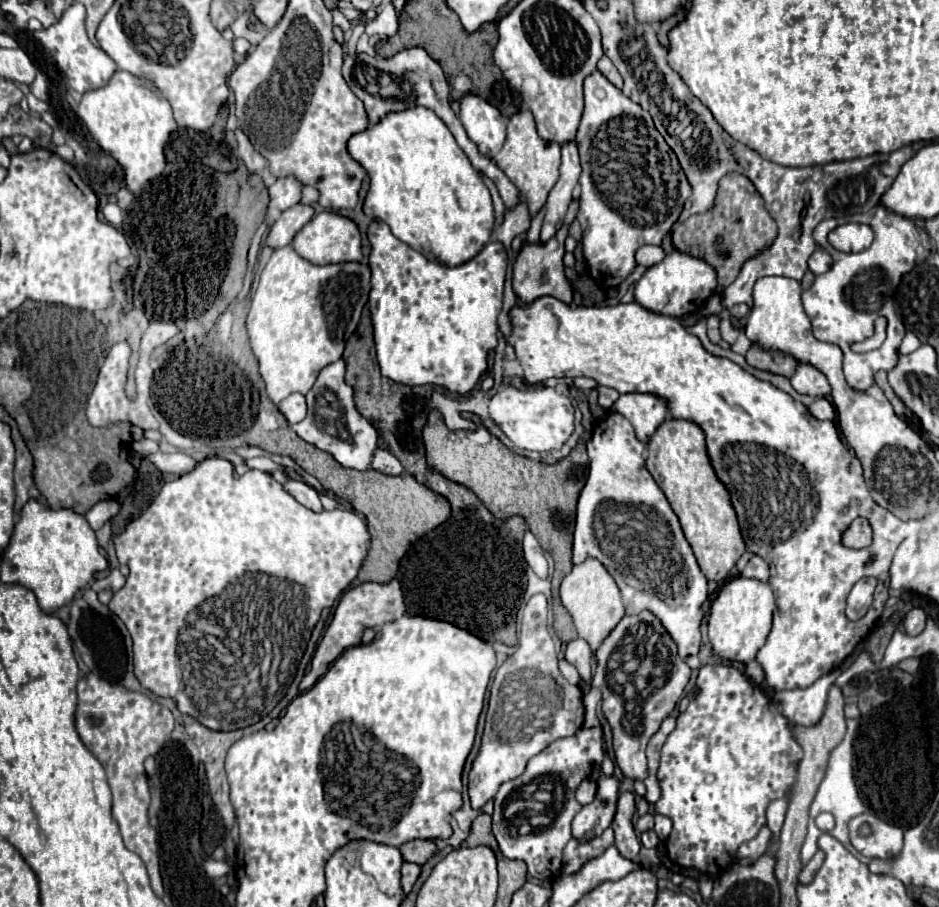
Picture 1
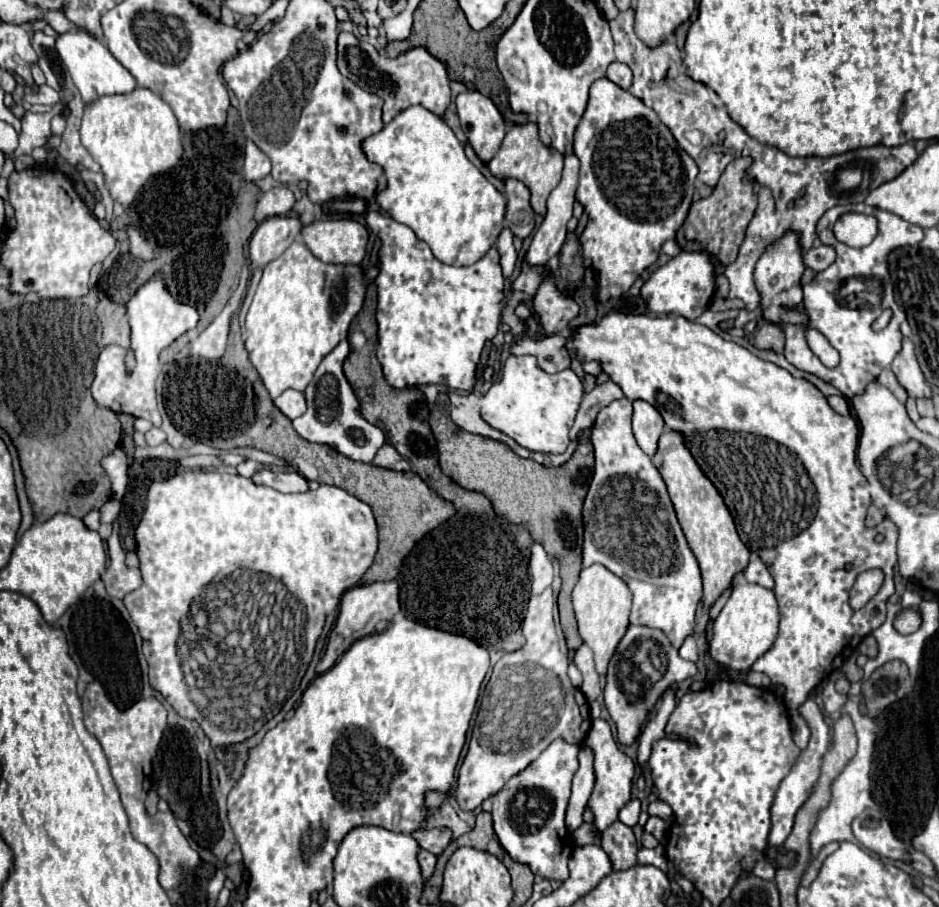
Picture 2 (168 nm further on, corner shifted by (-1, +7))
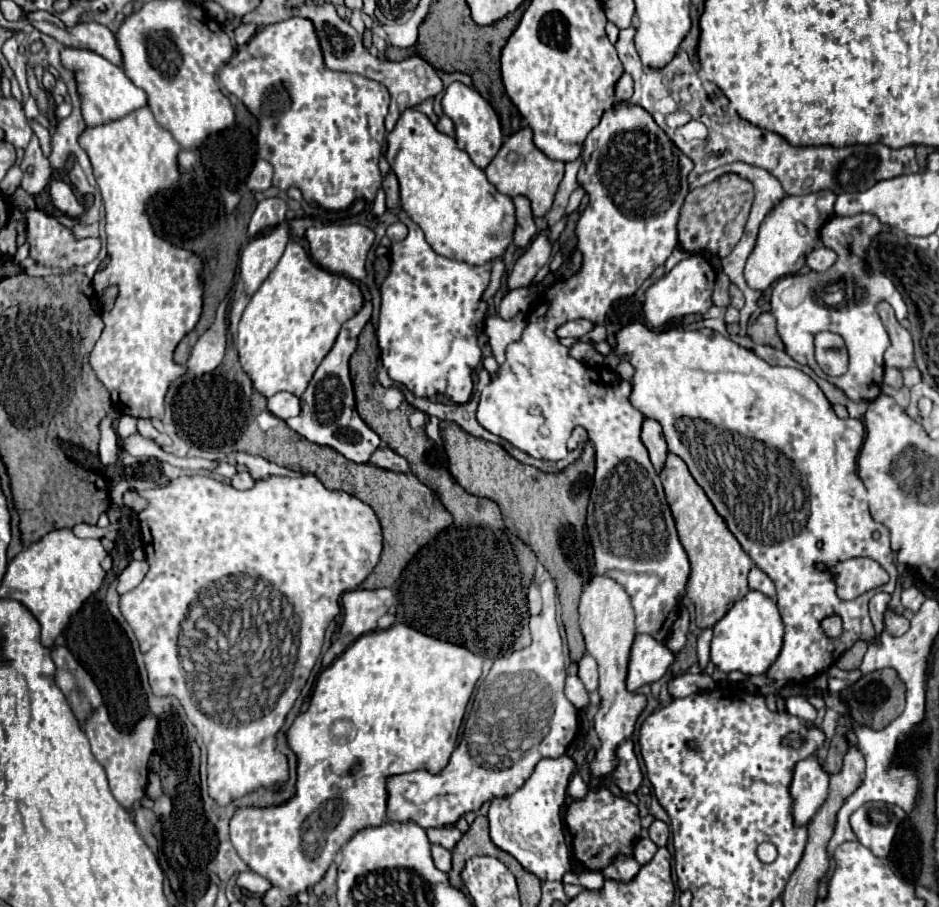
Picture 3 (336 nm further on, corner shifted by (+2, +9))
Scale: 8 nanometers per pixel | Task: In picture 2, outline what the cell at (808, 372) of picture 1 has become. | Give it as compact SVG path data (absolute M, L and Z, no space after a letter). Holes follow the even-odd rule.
M859 203L859 205L833 207L827 213L823 213L823 217L817 223L817 237L821 239L821 243L831 243L831 247L835 247L837 259L825 271L817 273L809 285L803 287L803 293L805 293L803 305L805 305L805 313L809 317L809 327L819 329L831 341L831 345L835 349L839 349L841 363L835 369L827 369L807 347L803 327L799 327L799 325L785 325L783 327L785 339L787 339L785 341L785 357L797 369L817 375L825 383L831 383L833 387L837 387L847 399L851 399L853 395L863 393L865 385L869 381L877 379L877 375L885 367L891 365L891 361L895 359L895 355L901 349L899 325L905 319L905 313L903 313L903 309L899 309L899 305L893 299L893 285L891 285L891 275L887 269L887 257L889 257L891 249L921 243L923 241L923 229L919 225L903 221L897 215L891 215L891 213L881 211L877 207L869 207L865 203ZM849 211L869 213L869 215L875 215L879 221L879 235L873 239L873 243L867 249L853 249L853 247L841 245L833 235L835 221L843 213L849 213ZM851 279L857 279L857 281L851 281ZM855 283L861 283L861 285L855 287ZM847 285L851 285L851 287L847 287ZM887 307L893 311L893 319L889 321L889 325L883 331L875 333L871 329L871 323Z

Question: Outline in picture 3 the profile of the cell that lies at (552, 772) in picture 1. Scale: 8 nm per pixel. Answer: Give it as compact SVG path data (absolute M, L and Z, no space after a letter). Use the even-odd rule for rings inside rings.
M568 755L558 759L542 759L532 777L514 793L494 799L488 811L490 837L496 847L510 853L528 873L540 881L560 881L570 871L570 851L564 839L562 805L566 801L566 787L574 771L574 761Z

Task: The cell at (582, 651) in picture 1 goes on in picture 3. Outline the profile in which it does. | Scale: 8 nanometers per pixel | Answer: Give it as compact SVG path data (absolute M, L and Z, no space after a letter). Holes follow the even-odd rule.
M588 653L578 663L578 677L582 679L586 691L592 693L598 689L598 667L596 667L596 661Z

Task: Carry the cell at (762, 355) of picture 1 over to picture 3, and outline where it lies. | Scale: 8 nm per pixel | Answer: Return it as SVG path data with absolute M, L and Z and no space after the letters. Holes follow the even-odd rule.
M760 313L758 319L748 327L748 335L758 345L770 345L784 351L784 343L776 331L776 319L772 313Z

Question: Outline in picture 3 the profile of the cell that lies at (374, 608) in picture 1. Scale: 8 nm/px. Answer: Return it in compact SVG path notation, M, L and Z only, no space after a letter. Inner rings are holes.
M390 589L348 591L342 597L344 621L342 621L342 627L340 627L340 637L324 653L322 665L328 667L358 637L374 631L378 619L392 607L392 603L394 603L394 593Z

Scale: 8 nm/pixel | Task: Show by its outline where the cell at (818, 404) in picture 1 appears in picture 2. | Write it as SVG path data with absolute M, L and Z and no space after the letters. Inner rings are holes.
M829 395L827 397L827 403L833 411L837 411L839 415L849 415L849 401L843 397L843 395Z

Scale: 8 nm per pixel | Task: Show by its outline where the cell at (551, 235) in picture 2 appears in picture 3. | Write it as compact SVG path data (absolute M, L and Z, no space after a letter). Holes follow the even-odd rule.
M548 231L538 233L538 237L530 243L530 247L524 251L524 255L516 261L510 277L508 277L508 285L506 285L506 293L518 287L528 287L536 273L542 269L542 265L548 263L550 259L550 251L552 251L552 243L548 241Z

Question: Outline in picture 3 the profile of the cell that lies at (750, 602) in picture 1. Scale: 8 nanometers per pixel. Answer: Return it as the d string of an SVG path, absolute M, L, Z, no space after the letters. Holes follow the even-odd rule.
M750 591L714 625L710 661L724 673L742 671L744 675L764 675L780 655L782 635L784 625L776 603L758 591Z

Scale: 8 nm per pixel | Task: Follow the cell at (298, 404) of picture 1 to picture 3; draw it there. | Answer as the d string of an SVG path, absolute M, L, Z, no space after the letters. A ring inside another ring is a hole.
M276 393L268 399L268 411L280 419L296 417L300 413L300 399L292 393Z

